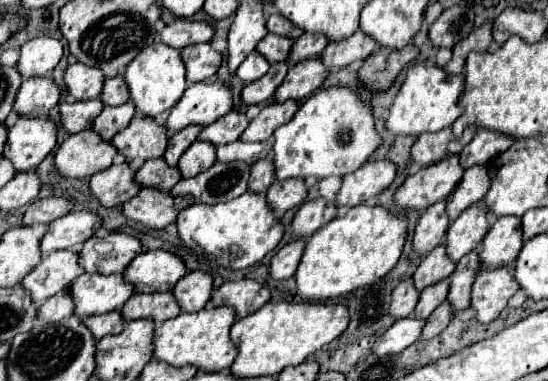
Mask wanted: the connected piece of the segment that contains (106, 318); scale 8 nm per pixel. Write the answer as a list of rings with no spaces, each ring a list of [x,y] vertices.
[[[118,310],[100,314],[100,316],[86,316],[82,322],[92,330],[96,340],[100,340],[100,336],[106,336],[106,334],[122,332],[122,328],[124,328],[124,318],[120,316]]]

